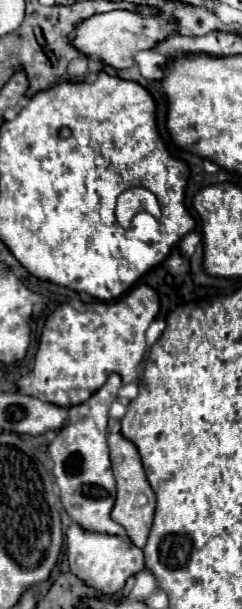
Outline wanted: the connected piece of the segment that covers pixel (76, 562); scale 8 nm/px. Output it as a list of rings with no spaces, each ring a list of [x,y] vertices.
[[[70,525],[66,531],[66,549],[68,563],[76,577],[84,579],[88,585],[100,589],[102,593],[116,593],[124,587],[130,575],[136,575],[144,567],[142,549],[134,547],[128,537],[106,535],[96,531],[86,531],[80,525]]]

